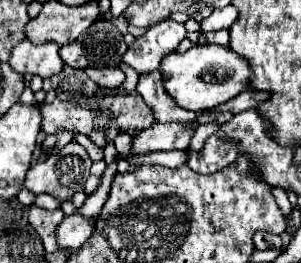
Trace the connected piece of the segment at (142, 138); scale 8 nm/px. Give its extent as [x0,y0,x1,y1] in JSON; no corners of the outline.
[133,123,193,153]

